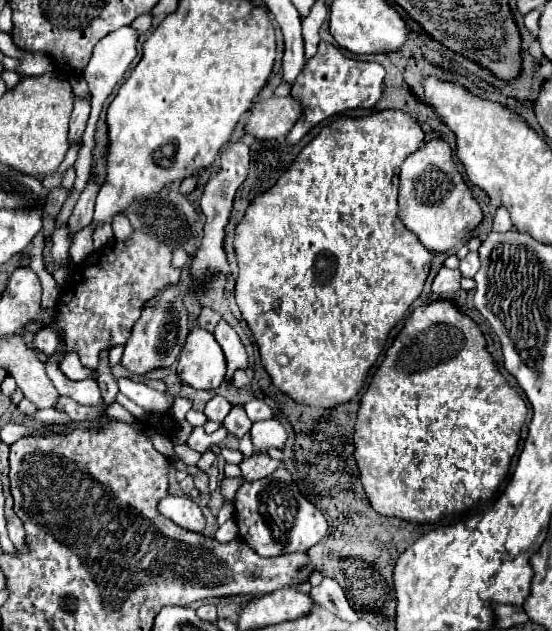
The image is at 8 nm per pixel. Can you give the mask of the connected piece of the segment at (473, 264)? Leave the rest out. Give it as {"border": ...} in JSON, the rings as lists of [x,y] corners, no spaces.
{"border":[[[469,252],[463,260],[461,260],[461,266],[459,266],[461,274],[465,278],[473,278],[475,272],[479,270],[479,254],[477,252]]]}

